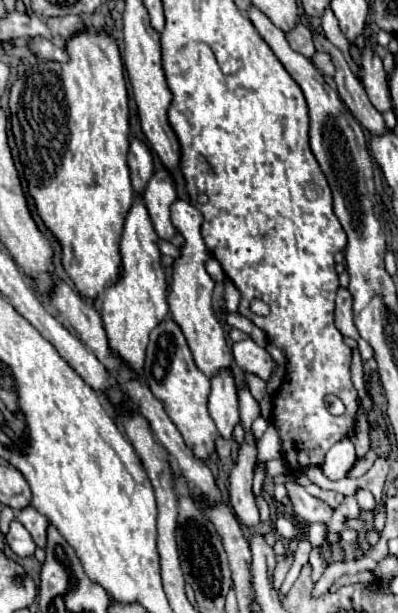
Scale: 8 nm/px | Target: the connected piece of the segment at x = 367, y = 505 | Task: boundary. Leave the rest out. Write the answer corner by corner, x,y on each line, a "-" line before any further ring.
357,489
355,499
357,499
361,511
371,511
375,507
375,499
373,499
373,495
371,495
369,489

